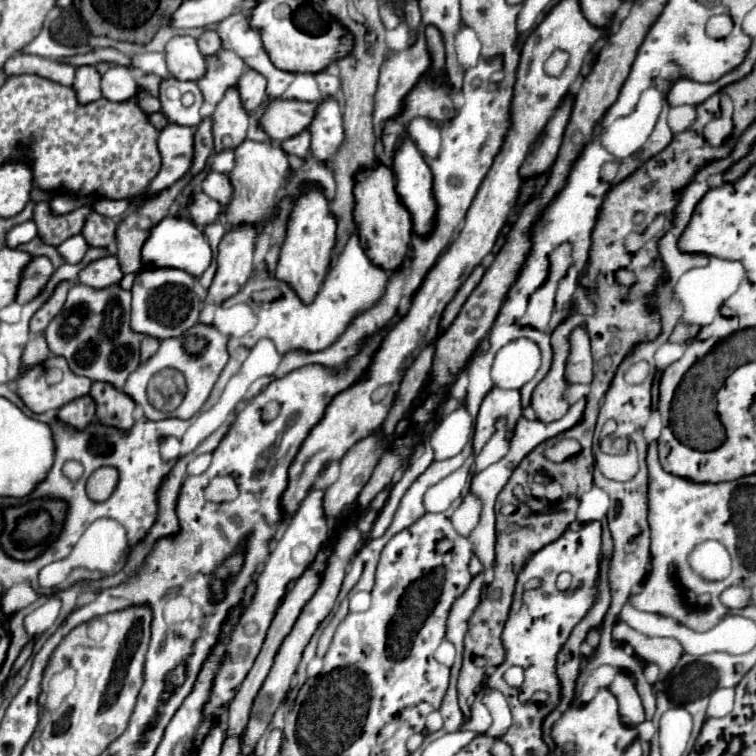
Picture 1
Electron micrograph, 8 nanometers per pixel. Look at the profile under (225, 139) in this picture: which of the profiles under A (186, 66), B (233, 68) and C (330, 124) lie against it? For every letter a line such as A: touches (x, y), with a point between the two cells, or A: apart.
A: apart
B: touches (220, 98)
C: apart

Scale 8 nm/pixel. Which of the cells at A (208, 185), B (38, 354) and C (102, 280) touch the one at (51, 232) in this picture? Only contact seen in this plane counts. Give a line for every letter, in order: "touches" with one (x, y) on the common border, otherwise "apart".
A: apart
B: apart
C: apart

